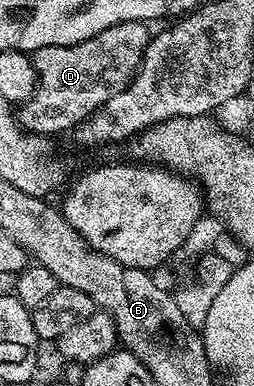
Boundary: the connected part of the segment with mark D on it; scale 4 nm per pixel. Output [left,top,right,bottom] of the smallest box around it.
[18,22,151,136]

